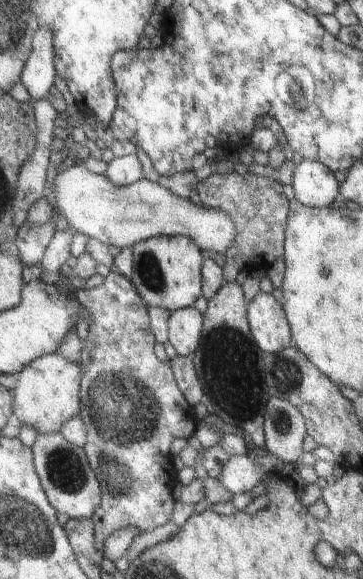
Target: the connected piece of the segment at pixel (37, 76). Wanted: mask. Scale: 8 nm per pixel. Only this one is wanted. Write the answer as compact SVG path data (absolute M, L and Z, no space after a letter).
M47 25L40 27L22 81L33 100L45 99L55 86L58 74L56 57L53 29Z

